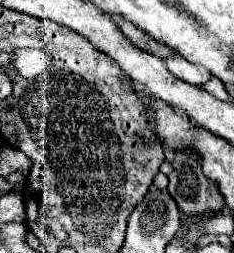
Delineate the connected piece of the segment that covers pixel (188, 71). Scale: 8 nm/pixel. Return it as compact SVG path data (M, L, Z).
M181 56L167 58L165 62L167 62L167 70L169 70L175 78L179 78L179 80L183 80L183 82L189 82L189 84L193 84L193 86L203 86L203 84L211 78L211 74L209 74L203 66L191 64L191 62L187 62L185 58L181 58Z

